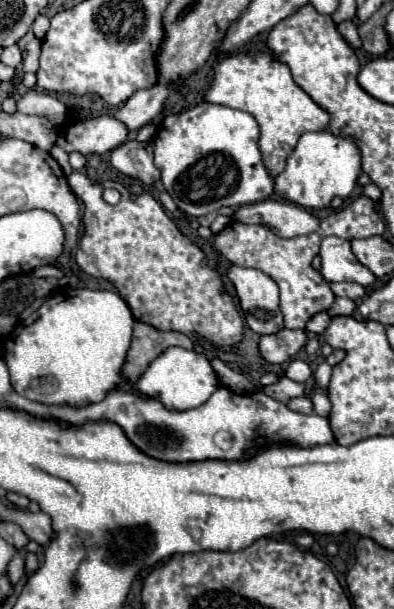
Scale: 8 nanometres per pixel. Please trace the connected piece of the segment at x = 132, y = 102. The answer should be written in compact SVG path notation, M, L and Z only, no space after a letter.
M156 84L148 90L138 90L124 106L120 106L112 116L122 120L128 130L140 130L148 122L152 122L164 110L164 102L170 96L168 86Z

